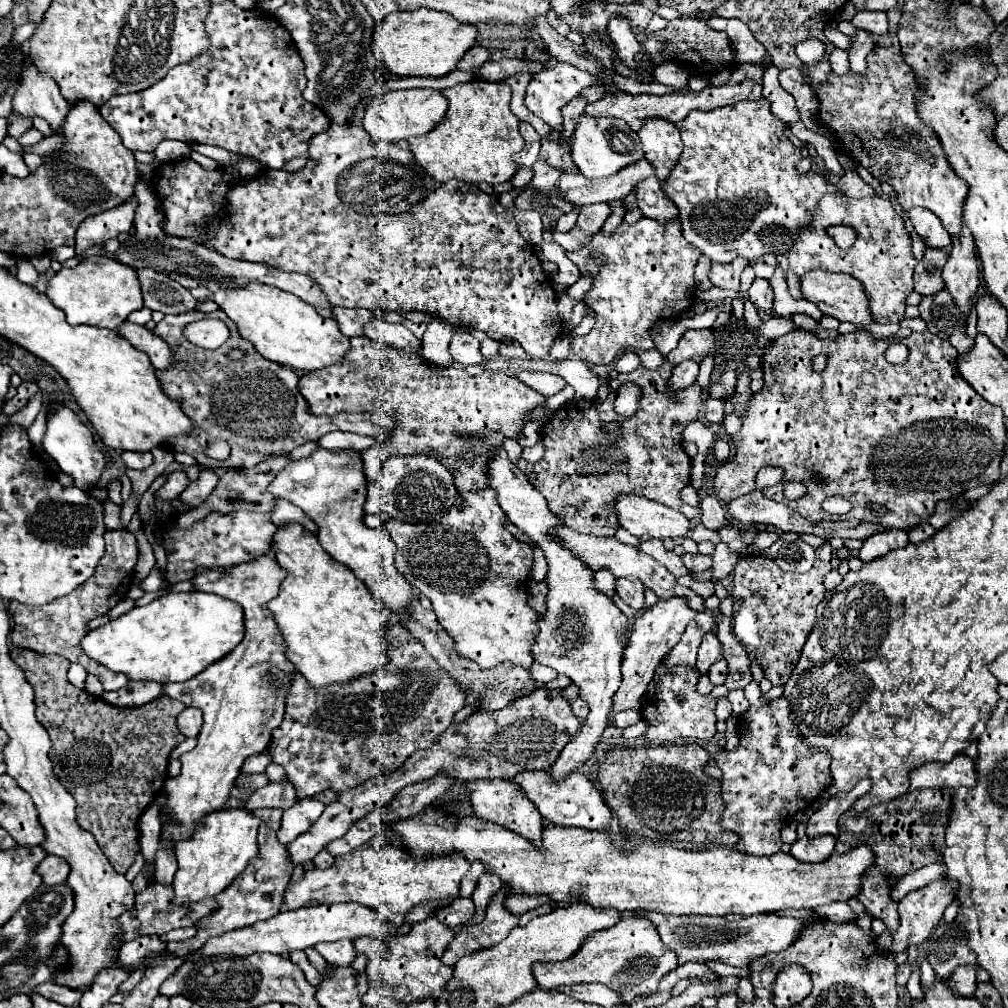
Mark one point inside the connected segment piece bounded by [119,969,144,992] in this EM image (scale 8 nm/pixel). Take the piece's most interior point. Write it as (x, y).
(135, 976)

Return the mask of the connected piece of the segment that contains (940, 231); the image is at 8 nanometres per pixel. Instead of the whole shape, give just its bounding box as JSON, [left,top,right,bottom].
[909,208,952,252]

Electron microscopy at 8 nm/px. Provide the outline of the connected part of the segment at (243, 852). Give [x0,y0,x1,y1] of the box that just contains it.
[173,808,261,902]

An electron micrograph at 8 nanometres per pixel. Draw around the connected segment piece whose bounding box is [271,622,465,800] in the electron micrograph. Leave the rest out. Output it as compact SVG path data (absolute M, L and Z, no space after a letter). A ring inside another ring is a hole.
M389 622L387 626L387 664L383 664L381 668L377 668L375 672L371 674L365 674L365 678L355 678L353 682L345 682L345 684L331 684L331 686L323 686L323 688L313 688L309 686L309 682L305 682L305 678L301 678L301 674L295 672L293 676L293 682L289 686L289 694L285 696L285 718L281 722L281 726L273 732L273 738L271 738L271 756L273 756L273 762L275 764L281 764L289 776L289 780L295 784L295 790L297 790L297 800L301 798L309 798L309 796L315 796L323 790L335 790L335 792L345 792L345 790L351 790L363 782L367 782L369 778L375 778L375 776L381 776L381 774L389 774L393 770L397 770L397 766L401 766L405 762L405 758L409 758L413 752L417 750L423 750L425 746L431 746L437 736L453 722L453 716L465 706L465 690L425 652L425 646L413 636L409 634L401 624L395 624L395 622ZM397 710L411 710L411 722L403 720Z

